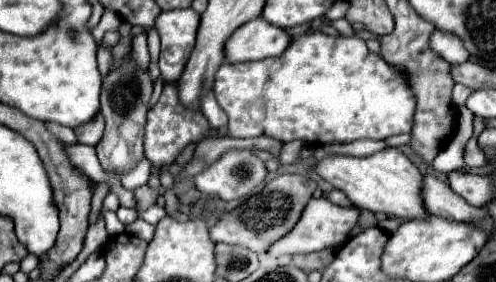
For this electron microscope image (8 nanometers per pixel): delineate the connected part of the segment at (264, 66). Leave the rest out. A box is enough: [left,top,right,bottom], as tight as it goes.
[214,31,416,145]

